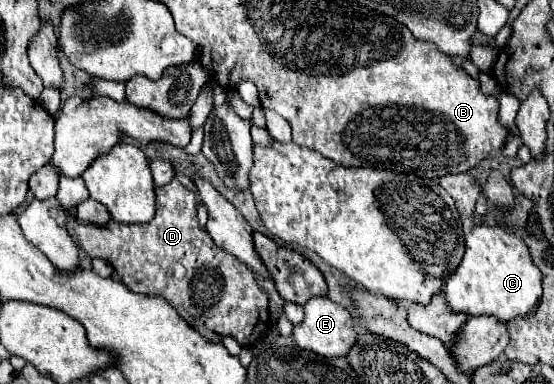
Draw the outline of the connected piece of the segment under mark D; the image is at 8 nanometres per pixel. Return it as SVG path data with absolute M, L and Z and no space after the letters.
M178 179L156 189L156 215L142 225L124 225L108 219L106 225L80 223L66 217L66 229L78 247L114 267L120 281L134 293L160 295L194 329L208 329L220 337L230 335L242 347L252 345L268 325L268 299L256 285L252 269L220 249L198 227L198 199Z

